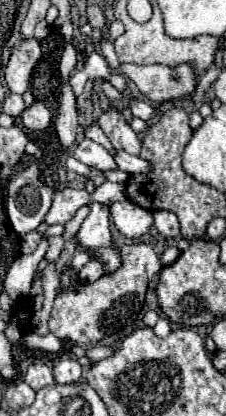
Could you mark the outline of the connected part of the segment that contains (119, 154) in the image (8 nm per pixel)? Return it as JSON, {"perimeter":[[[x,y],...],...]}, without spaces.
{"perimeter":[[[115,150],[113,160],[117,162],[117,168],[119,170],[129,172],[129,174],[141,174],[141,172],[147,172],[149,170],[149,162],[141,160],[139,156],[131,156],[125,150]]]}

